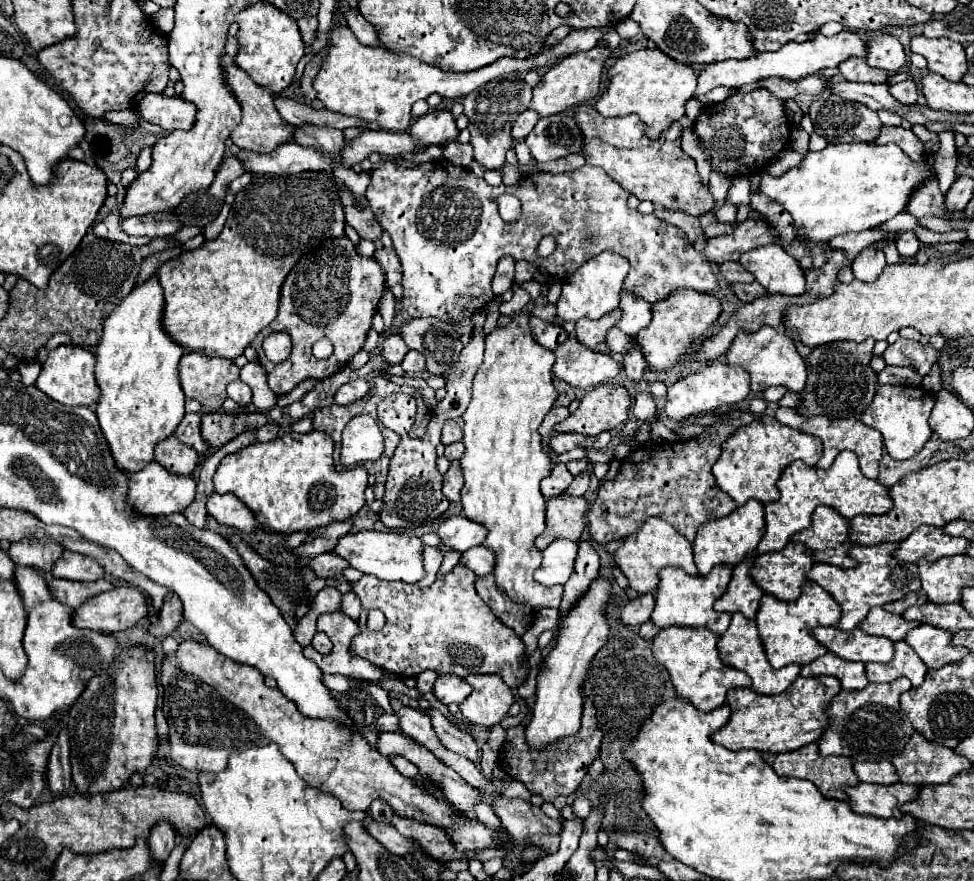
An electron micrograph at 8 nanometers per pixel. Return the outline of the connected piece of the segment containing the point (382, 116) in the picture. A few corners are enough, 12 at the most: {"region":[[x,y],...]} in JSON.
{"region":[[613,26],[571,30],[535,58],[457,74],[329,32],[313,88],[327,110],[407,130],[431,94],[463,98],[507,72],[591,50]]}

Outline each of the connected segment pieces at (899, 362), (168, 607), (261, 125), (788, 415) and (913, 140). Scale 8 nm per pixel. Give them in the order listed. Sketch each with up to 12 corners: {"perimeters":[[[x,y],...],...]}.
{"perimeters":[[[899,338],[883,358],[891,366],[911,366],[929,374],[933,362],[949,352]],[[165,597],[159,620],[149,626],[153,636],[169,636],[181,626],[181,600]],[[225,54],[225,82],[243,124],[231,140],[241,150],[271,152],[293,140],[273,94]],[[779,408],[775,418],[823,442],[819,468],[841,450],[859,456],[861,472],[877,478],[883,436],[857,418],[829,420]],[[883,126],[877,144],[897,144],[911,160],[925,158],[923,142],[905,128]]]}

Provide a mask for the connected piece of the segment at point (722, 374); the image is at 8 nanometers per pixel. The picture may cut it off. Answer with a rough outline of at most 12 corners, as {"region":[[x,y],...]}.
{"region":[[711,362],[669,388],[671,420],[737,404],[749,392],[743,368]]}

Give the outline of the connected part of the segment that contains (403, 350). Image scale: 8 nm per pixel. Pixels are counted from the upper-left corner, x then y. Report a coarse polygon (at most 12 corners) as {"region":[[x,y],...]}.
{"region":[[389,334],[381,356],[389,364],[401,364],[409,348],[399,334]]}

